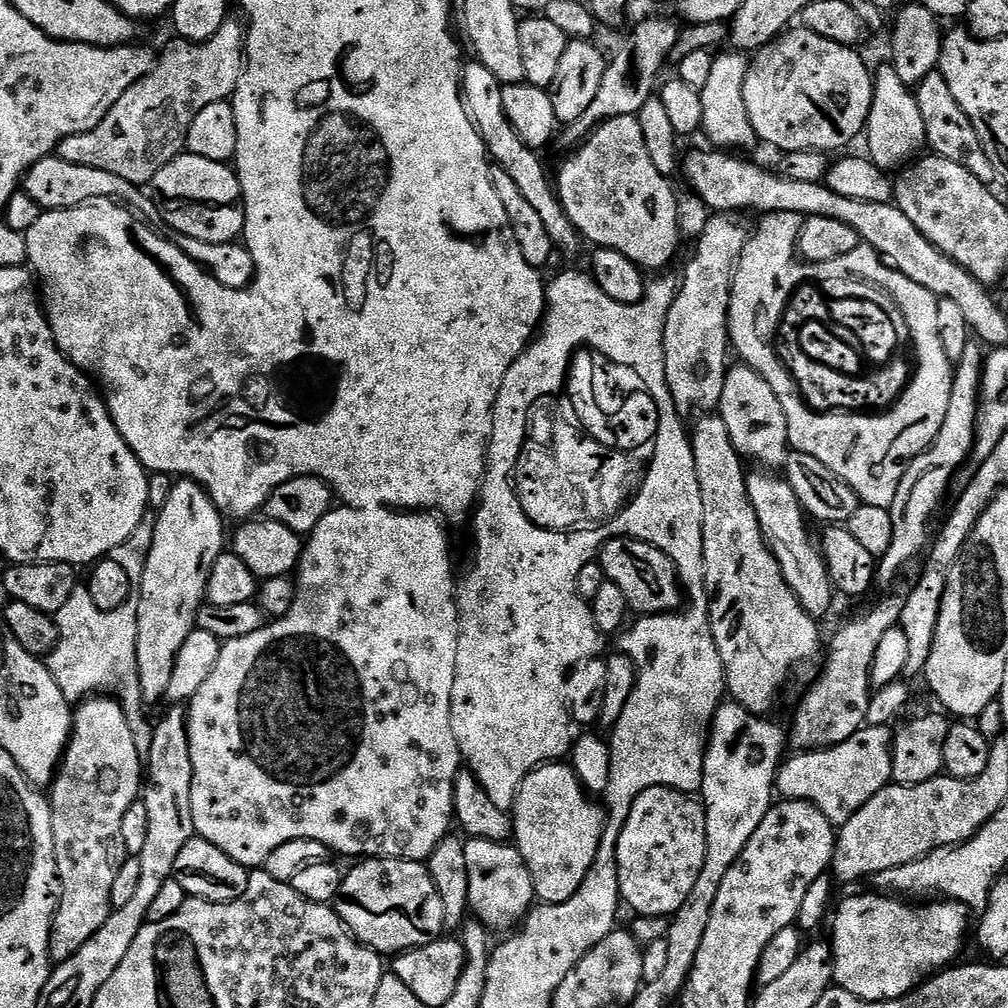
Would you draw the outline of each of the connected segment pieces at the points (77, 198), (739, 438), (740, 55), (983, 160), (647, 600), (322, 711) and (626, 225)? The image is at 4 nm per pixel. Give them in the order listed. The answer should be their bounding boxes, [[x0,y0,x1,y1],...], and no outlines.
[[22,154,162,225],[718,366,790,470],[700,50,758,150],[914,70,996,182],[598,536,682,616],[187,506,462,870],[558,116,680,270]]

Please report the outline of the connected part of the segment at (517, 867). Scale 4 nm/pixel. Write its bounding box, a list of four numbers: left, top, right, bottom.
[466,839,536,930]

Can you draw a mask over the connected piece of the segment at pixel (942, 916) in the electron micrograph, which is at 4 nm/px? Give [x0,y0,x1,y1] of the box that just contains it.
[830,894,969,1002]

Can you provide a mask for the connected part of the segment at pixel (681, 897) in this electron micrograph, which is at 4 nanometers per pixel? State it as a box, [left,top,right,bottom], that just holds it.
[616,787,706,917]

